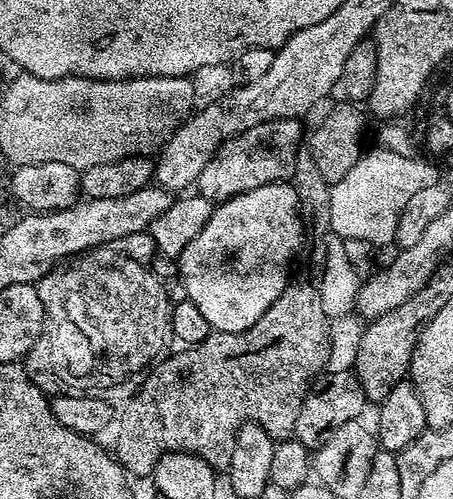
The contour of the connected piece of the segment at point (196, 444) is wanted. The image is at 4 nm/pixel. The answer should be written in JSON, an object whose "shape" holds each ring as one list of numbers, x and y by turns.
{"shape":[[307,271,301,272,296,279,294,276,277,301,249,329,212,330,205,341,182,349,184,351,177,352,172,359,164,358,156,366,151,383,141,385,137,393,130,396,123,412,112,417,98,433,97,442,111,452,132,476,150,476,161,459,173,451,199,455,216,469,230,468,235,438,243,423,259,423,276,441,286,440,292,434,303,399,312,386,310,383,319,374,324,374,331,351,331,327,316,276]]}

